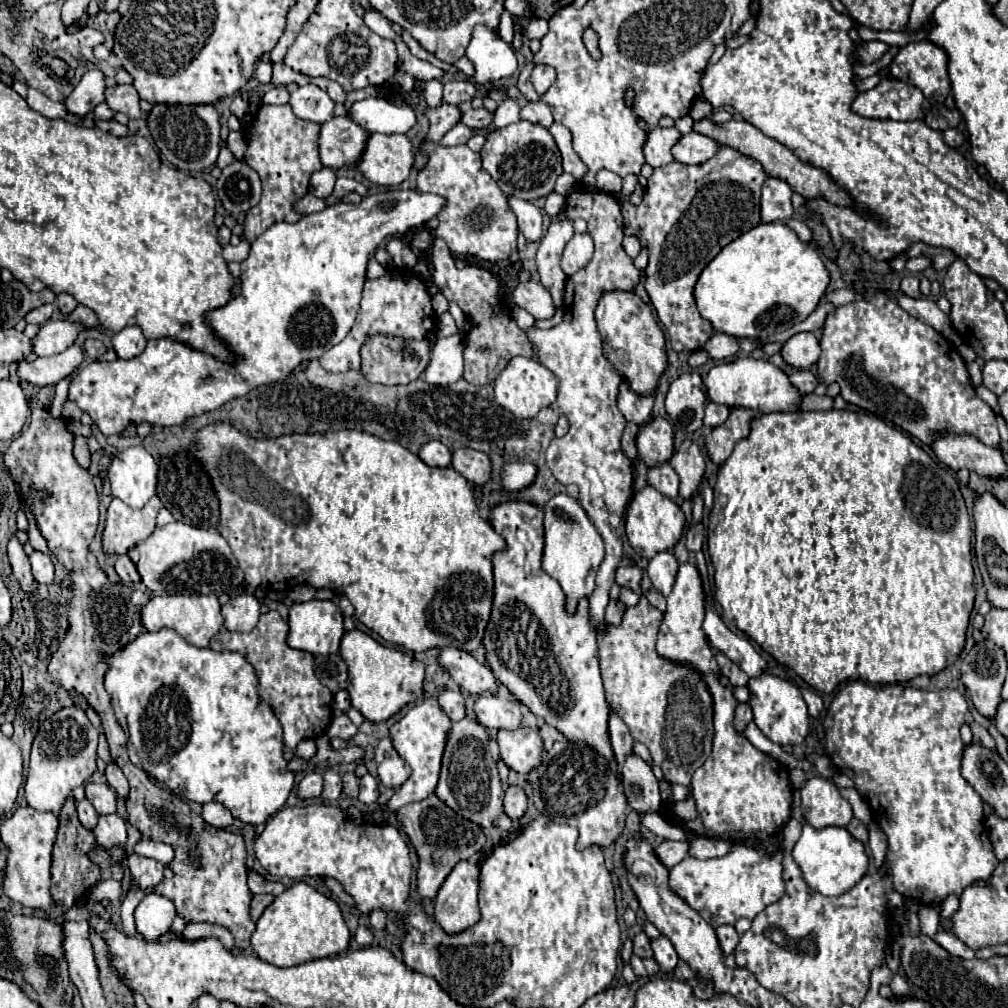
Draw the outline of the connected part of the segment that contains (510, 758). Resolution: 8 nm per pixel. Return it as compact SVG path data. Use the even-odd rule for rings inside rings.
M518 728L518 730L500 730L498 732L500 756L506 766L518 774L530 774L540 766L540 754L544 742L538 730Z

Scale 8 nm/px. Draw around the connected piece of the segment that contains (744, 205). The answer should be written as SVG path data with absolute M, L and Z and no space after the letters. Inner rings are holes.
M720 146L720 152L704 164L698 166L672 164L666 168L656 168L652 178L648 178L646 194L640 206L624 202L618 196L624 214L624 226L626 226L624 232L626 234L638 232L642 238L642 246L652 246L650 262L646 268L646 292L658 312L660 324L670 334L670 342L676 352L700 350L704 342L714 334L712 324L702 320L702 316L696 310L696 302L692 294L694 284L698 280L698 274L704 270L704 266L726 244L730 244L732 240L736 240L738 236L760 224L760 188L766 178L768 174L760 166L760 162L756 162L754 158L746 158L738 150L732 150L730 146Z

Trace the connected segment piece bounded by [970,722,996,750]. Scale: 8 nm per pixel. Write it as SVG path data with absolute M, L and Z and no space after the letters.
M972 722L970 728L972 728L972 732L974 732L974 744L980 744L980 746L990 748L990 750L996 750L996 742L994 742L994 738L990 736L990 732L988 732L986 728L982 728L982 726L976 724L976 722Z

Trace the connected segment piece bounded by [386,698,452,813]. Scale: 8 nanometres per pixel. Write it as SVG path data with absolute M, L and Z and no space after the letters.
M426 698L424 702L416 704L414 708L410 708L406 712L404 718L400 718L392 728L390 728L390 738L392 738L392 746L398 752L398 756L410 766L412 774L410 778L402 784L402 788L390 798L390 802L386 807L391 813L404 804L410 802L420 802L424 798L428 798L430 794L434 794L436 784L438 784L438 776L440 776L440 764L442 764L442 754L444 754L444 746L448 740L452 728L452 720L446 716L446 712L440 708L436 698Z

